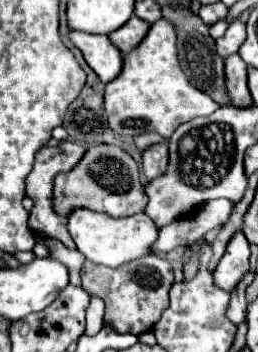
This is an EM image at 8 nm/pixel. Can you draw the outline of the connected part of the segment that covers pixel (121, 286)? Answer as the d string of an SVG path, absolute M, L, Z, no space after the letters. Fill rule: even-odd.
M152 253L116 269L86 261L80 269L80 277L82 287L90 295L96 295L106 303L104 323L118 333L132 333L132 335L140 335L152 329L152 325L160 319L162 311L168 307L168 291L174 283L170 263Z

